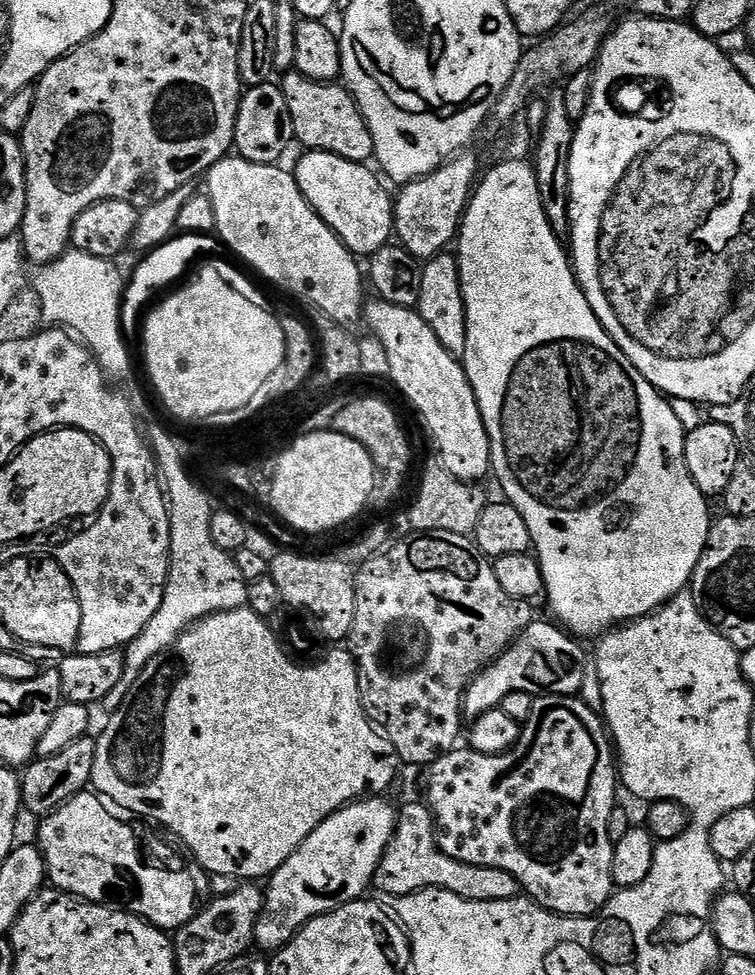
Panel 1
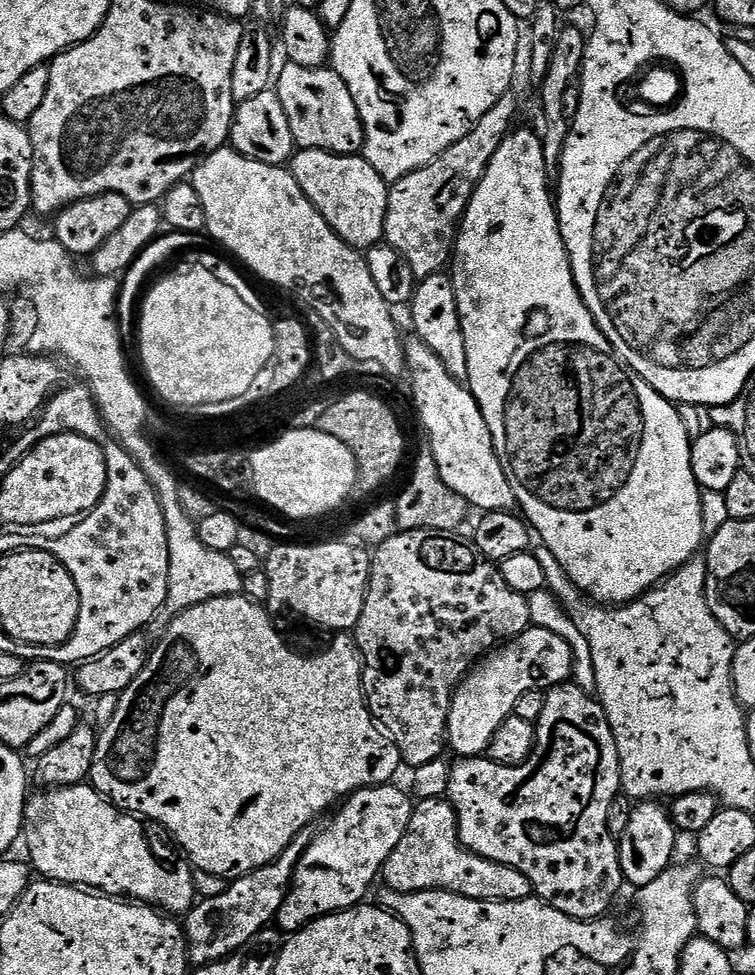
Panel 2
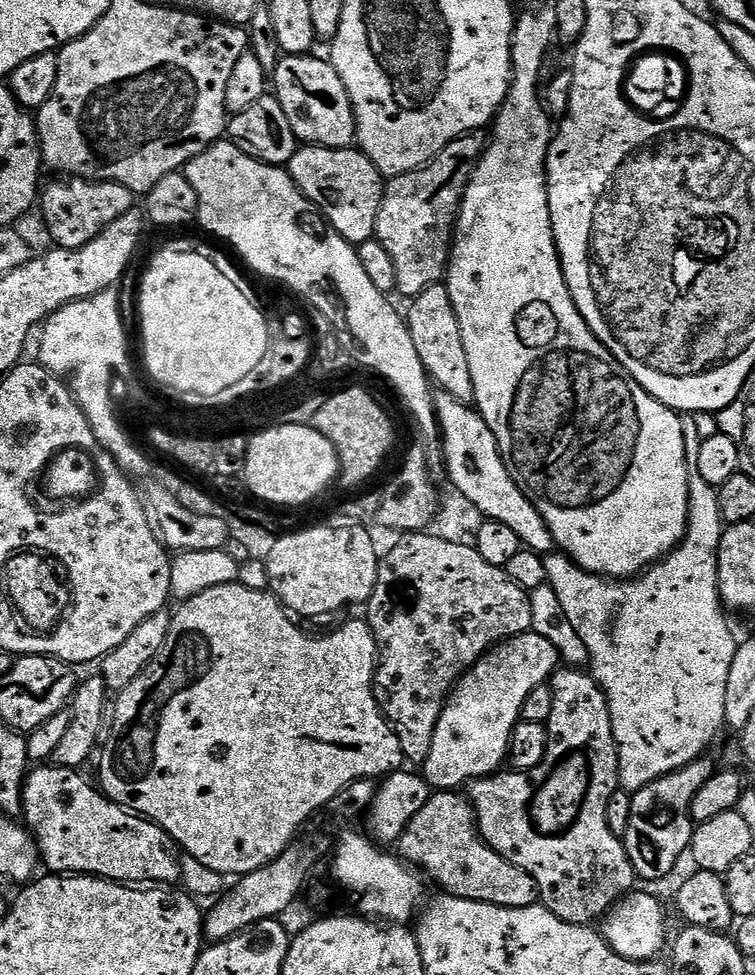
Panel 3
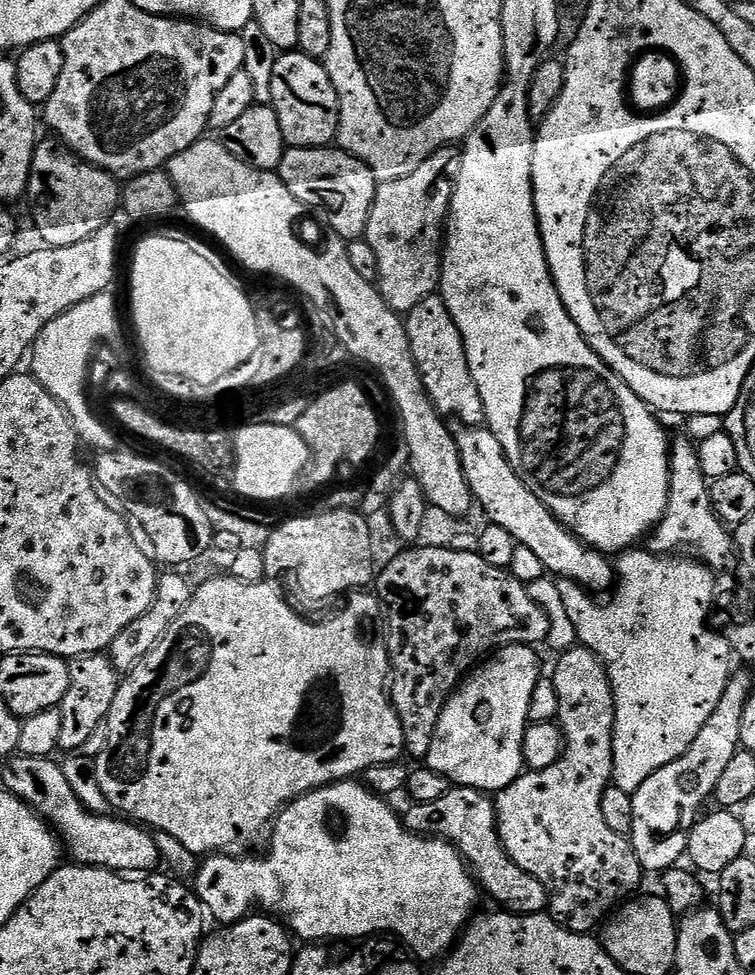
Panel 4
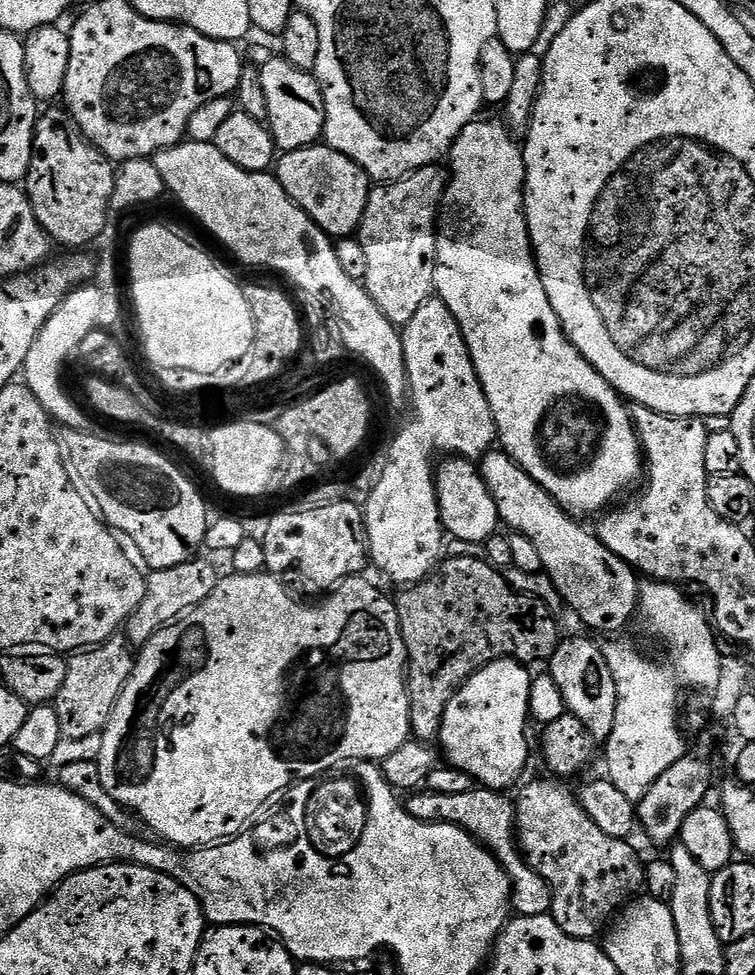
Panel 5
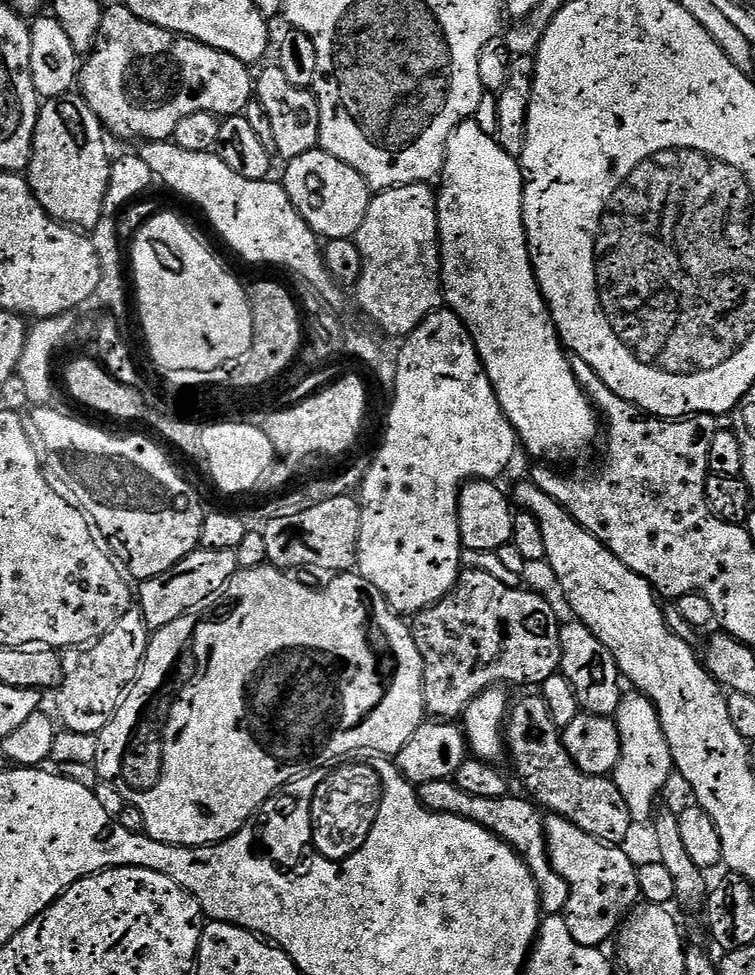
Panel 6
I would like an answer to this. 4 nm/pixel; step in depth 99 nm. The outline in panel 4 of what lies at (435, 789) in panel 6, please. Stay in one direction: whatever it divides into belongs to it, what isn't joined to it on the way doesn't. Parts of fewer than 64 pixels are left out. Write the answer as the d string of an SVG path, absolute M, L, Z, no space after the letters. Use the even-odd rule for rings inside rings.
M459 786L449 787L446 794L442 794L433 800L421 800L411 805L413 808L408 813L403 813L402 819L405 828L409 832L416 833L417 836L434 836L441 840L446 840L452 844L461 856L464 863L468 865L471 873L476 878L476 883L481 889L484 888L497 900L501 909L515 912L521 916L538 916L548 908L548 891L534 874L526 874L514 858L502 846L500 831L496 825L496 802L489 793L479 792L476 788L461 788Z

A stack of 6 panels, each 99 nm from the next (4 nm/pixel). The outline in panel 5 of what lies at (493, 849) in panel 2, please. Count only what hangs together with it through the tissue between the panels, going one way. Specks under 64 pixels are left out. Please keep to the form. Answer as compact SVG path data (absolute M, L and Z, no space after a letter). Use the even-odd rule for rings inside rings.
M572 636L561 639L560 644L554 650L550 661L550 675L554 682L562 690L564 705L571 715L582 718L582 722L588 727L588 732L597 742L607 741L608 736L614 730L614 714L616 713L616 687L614 686L614 674L610 672L610 666L604 657L604 649L598 643L587 640L584 636ZM547 779L530 785L521 794L520 800L518 796L516 830L520 850L529 866L538 870L538 874L542 874L542 878L546 878L546 882L551 886L554 907L550 915L558 922L558 926L562 926L566 934L579 940L596 940L609 927L613 917L639 893L636 891L639 888L641 891L645 865L640 864L628 840L610 838L610 834L602 834L602 830L594 826L592 819L584 813L584 805L580 803L579 795L564 785L567 783Z

